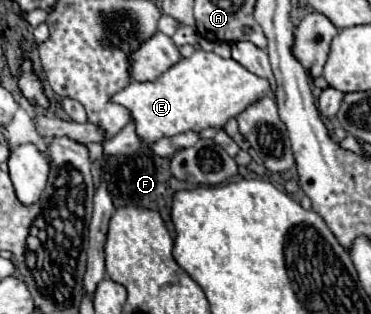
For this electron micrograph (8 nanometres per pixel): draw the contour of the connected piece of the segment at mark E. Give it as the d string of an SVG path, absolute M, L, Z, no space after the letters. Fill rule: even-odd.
M199 49L189 59L181 59L177 65L165 71L157 81L147 81L147 83L133 81L129 87L115 93L113 101L131 111L131 117L137 125L137 133L141 135L141 139L153 143L161 137L173 137L185 131L203 131L205 127L223 127L231 117L237 117L249 105L263 99L269 91L271 91L271 85L267 79L247 71L235 59L221 59L215 53L205 53Z

